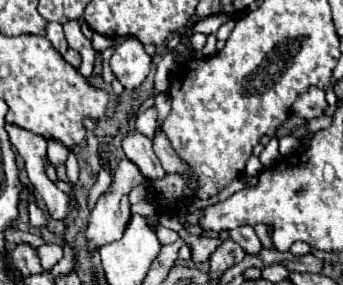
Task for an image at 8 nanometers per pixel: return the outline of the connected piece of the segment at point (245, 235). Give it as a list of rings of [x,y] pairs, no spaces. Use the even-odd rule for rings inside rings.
[[[239,226],[227,232],[229,238],[233,238],[235,242],[241,242],[241,246],[245,246],[247,254],[257,254],[261,250],[261,242],[255,234],[255,230],[251,226]]]

